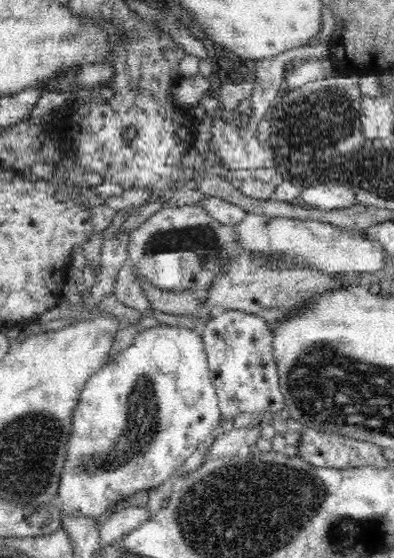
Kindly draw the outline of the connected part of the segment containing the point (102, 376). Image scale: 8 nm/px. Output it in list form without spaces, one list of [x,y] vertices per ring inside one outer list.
[[[167,324],[141,329],[131,347],[113,355],[110,362],[87,381],[84,389],[80,392],[76,407],[73,408],[72,429],[69,433],[65,461],[59,475],[59,489],[57,489],[58,497],[63,504],[63,515],[72,518],[98,519],[103,513],[117,509],[121,501],[133,495],[133,493],[159,487],[172,477],[181,465],[206,442],[208,436],[217,428],[221,420],[222,413],[219,408],[219,399],[209,376],[206,347],[201,332],[185,327],[167,326]]]

